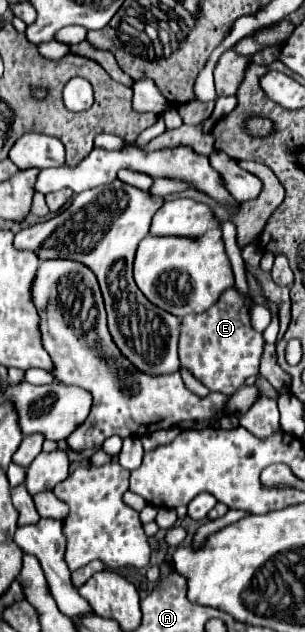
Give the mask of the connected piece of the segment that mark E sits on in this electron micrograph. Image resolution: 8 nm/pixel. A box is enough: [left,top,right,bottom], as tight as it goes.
[180,287,264,393]

